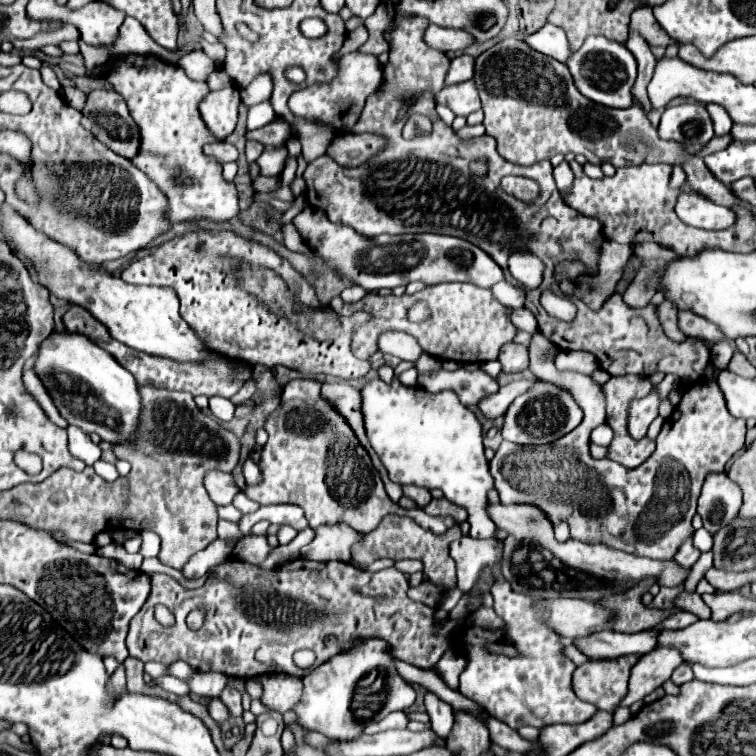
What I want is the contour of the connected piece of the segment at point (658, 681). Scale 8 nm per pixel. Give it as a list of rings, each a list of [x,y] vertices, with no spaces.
[[[658,648],[642,656],[642,660],[632,668],[630,682],[628,682],[628,692],[618,704],[618,708],[632,706],[634,702],[642,700],[646,694],[662,686],[670,674],[674,672],[676,666],[680,666],[680,654],[672,648]]]

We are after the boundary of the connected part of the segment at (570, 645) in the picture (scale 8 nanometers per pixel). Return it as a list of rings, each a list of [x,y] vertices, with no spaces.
[[[561,637],[560,642],[564,646],[563,653],[569,657],[576,666],[582,665],[584,662],[591,660],[591,658],[584,656],[577,648],[574,646],[573,639],[567,637]]]

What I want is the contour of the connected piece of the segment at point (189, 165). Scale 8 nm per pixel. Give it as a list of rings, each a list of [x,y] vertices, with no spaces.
[[[124,54],[124,78],[106,78],[106,82],[124,96],[130,116],[140,128],[140,148],[132,164],[168,198],[164,216],[172,222],[200,218],[222,222],[238,216],[238,190],[234,182],[224,180],[222,164],[202,152],[206,142],[218,142],[198,110],[200,100],[210,92],[208,84],[190,80],[180,66],[152,54]]]

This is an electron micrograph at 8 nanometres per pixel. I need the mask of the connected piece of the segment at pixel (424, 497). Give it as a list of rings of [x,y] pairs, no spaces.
[[[406,486],[406,488],[404,488],[404,496],[412,498],[416,504],[422,504],[422,506],[432,500],[430,492],[424,490],[424,488],[418,488],[418,486]]]

